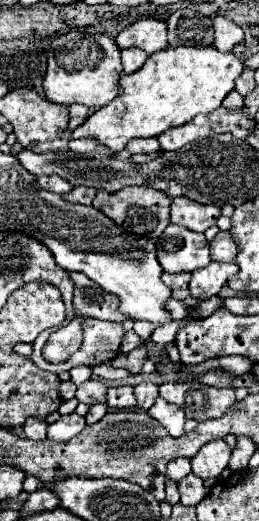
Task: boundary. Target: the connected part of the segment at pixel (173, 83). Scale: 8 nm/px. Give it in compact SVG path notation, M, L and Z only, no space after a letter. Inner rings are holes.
M168 46L144 62L140 70L134 74L124 74L120 78L122 84L122 94L110 102L108 108L96 110L82 126L78 126L72 132L72 138L86 138L94 136L102 144L106 144L112 152L124 150L128 140L132 138L150 138L158 136L168 128L188 124L194 116L198 114L210 114L216 108L220 108L222 100L230 90L234 90L234 80L242 74L242 60L234 52L218 52L214 46Z

